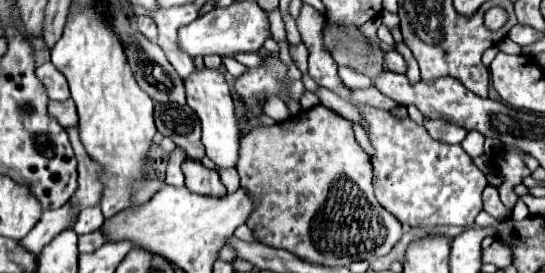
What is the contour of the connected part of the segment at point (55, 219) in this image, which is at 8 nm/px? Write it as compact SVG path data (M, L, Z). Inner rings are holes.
M69 203L63 205L61 209L45 211L45 213L41 215L39 223L33 227L33 231L31 231L25 239L21 239L19 245L21 245L25 251L29 251L29 253L39 255L41 249L43 249L55 235L59 235L65 227L69 227L69 223L71 223L71 217L69 217L69 215L73 215L73 213L69 211Z

